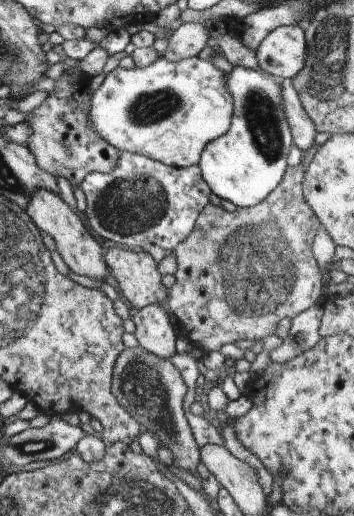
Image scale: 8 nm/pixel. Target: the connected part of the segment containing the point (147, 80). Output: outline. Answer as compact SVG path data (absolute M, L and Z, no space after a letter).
M159 56L151 65L142 68L134 67L133 69L125 69L117 66L111 72L105 74L99 87L89 97L89 113L87 113L87 117L89 117L91 129L103 141L107 141L111 147L115 147L117 151L141 154L175 168L198 165L199 155L203 146L209 143L211 139L217 139L217 137L223 135L227 131L227 127L229 127L233 103L231 103L231 95L229 95L227 87L223 85L223 75L224 73L217 69L217 67L213 67L209 61L198 59L197 56L181 61L167 61Z

